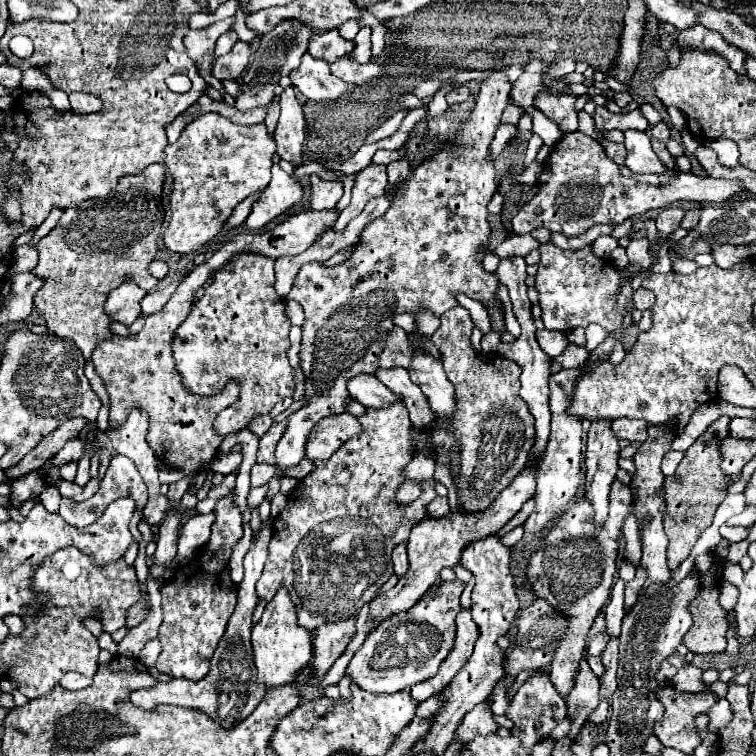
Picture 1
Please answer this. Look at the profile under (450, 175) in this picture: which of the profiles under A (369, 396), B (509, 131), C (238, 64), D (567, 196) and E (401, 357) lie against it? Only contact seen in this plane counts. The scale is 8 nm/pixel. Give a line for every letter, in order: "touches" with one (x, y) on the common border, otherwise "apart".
A: touches (350, 379)
B: touches (492, 140)
C: apart
D: apart
E: touches (383, 346)

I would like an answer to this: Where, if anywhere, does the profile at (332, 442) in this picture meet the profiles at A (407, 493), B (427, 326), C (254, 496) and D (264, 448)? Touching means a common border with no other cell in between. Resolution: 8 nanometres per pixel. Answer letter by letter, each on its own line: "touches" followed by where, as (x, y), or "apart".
A: apart
B: apart
C: apart
D: apart

